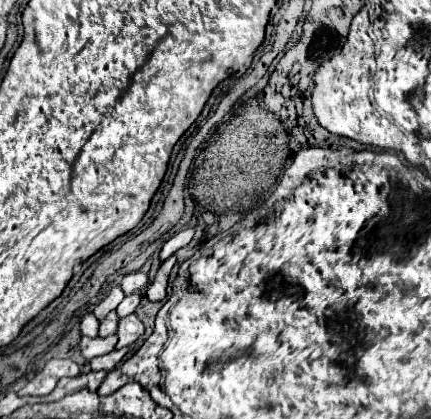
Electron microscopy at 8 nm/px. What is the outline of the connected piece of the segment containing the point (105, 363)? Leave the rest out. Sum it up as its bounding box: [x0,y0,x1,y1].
[89,349,129,371]

